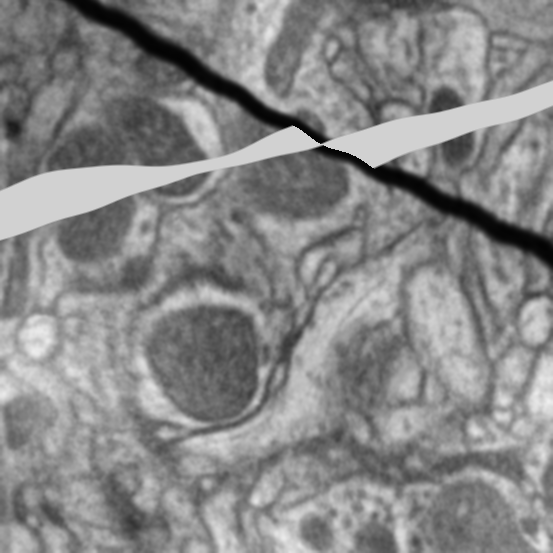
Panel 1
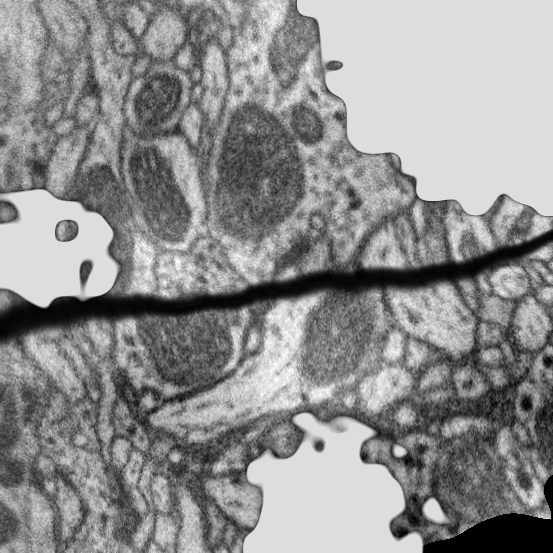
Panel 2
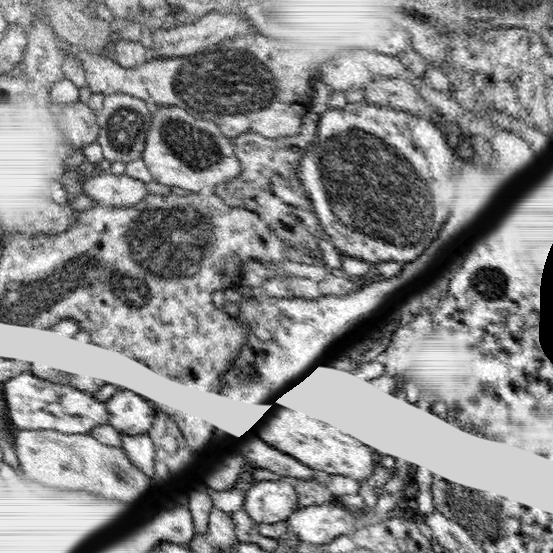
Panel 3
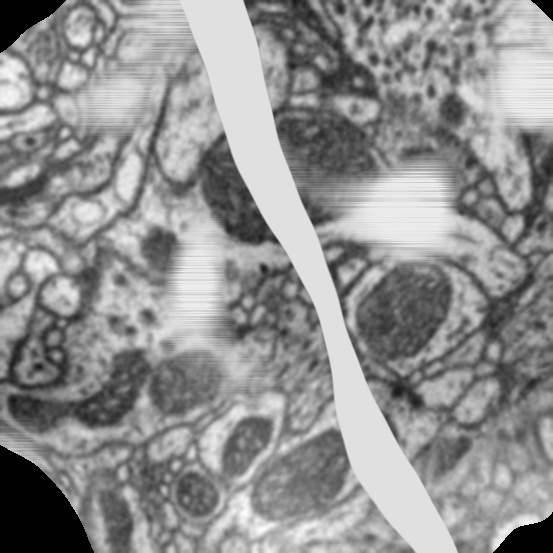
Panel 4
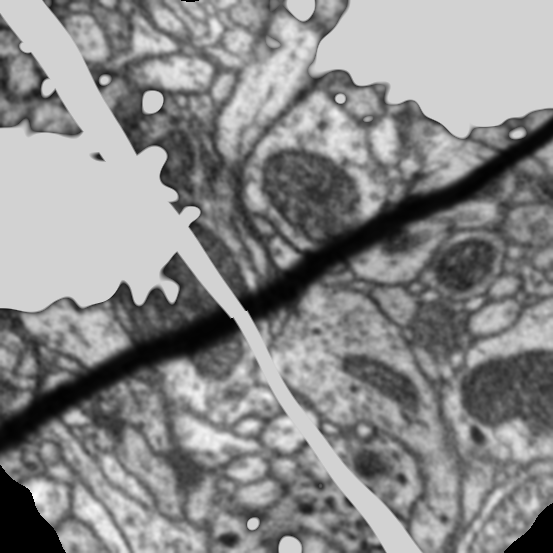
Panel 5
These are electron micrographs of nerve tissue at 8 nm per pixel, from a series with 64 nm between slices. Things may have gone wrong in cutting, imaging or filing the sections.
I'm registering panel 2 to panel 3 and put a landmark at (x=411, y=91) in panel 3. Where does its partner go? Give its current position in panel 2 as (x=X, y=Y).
(x=93, y=352)

